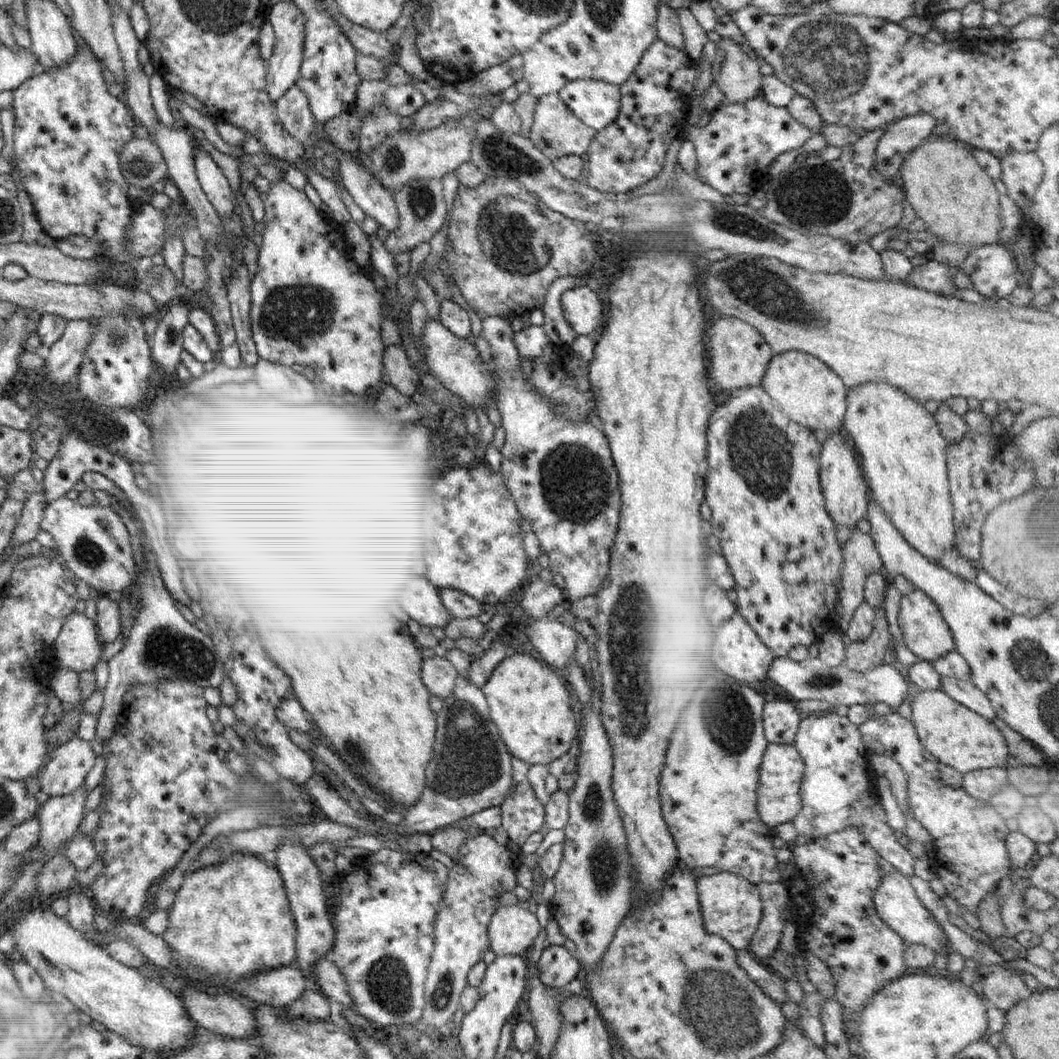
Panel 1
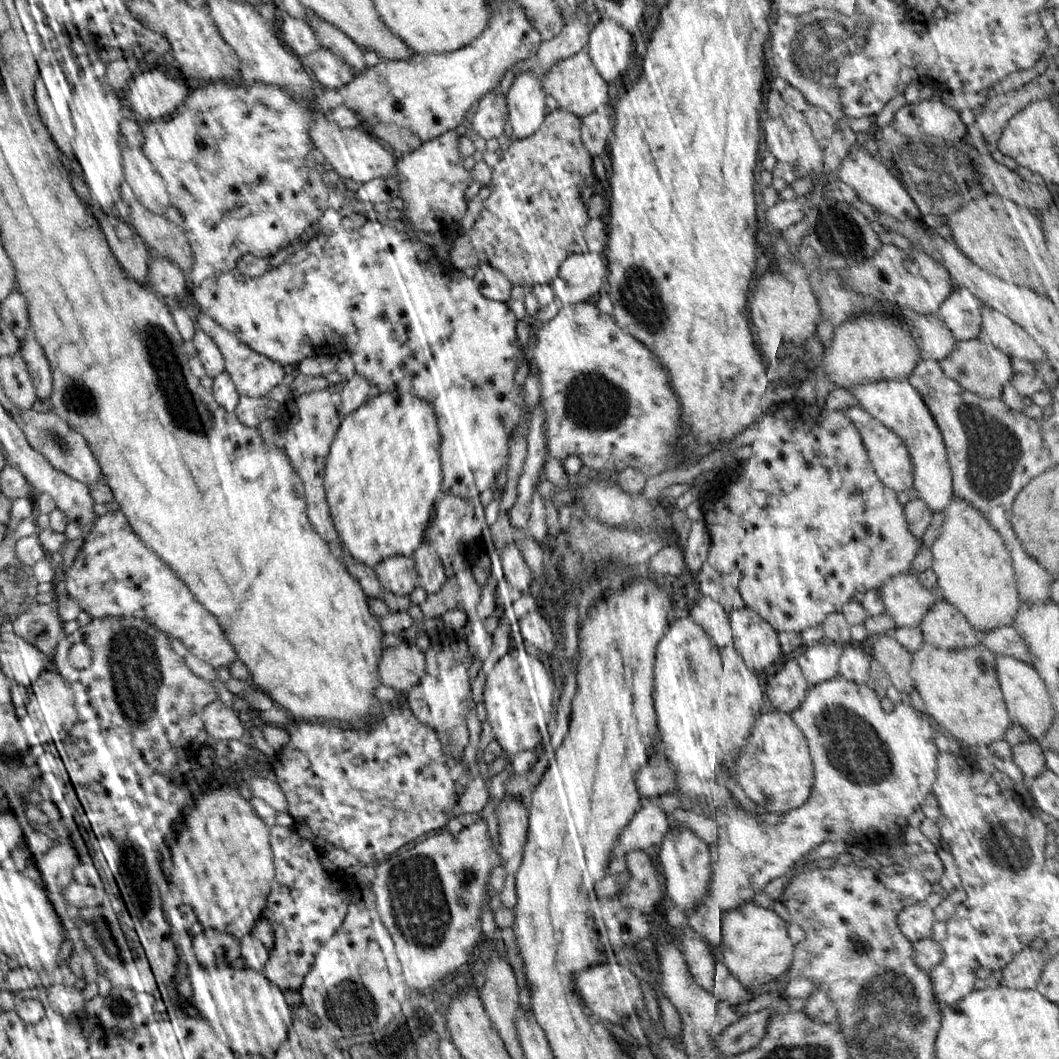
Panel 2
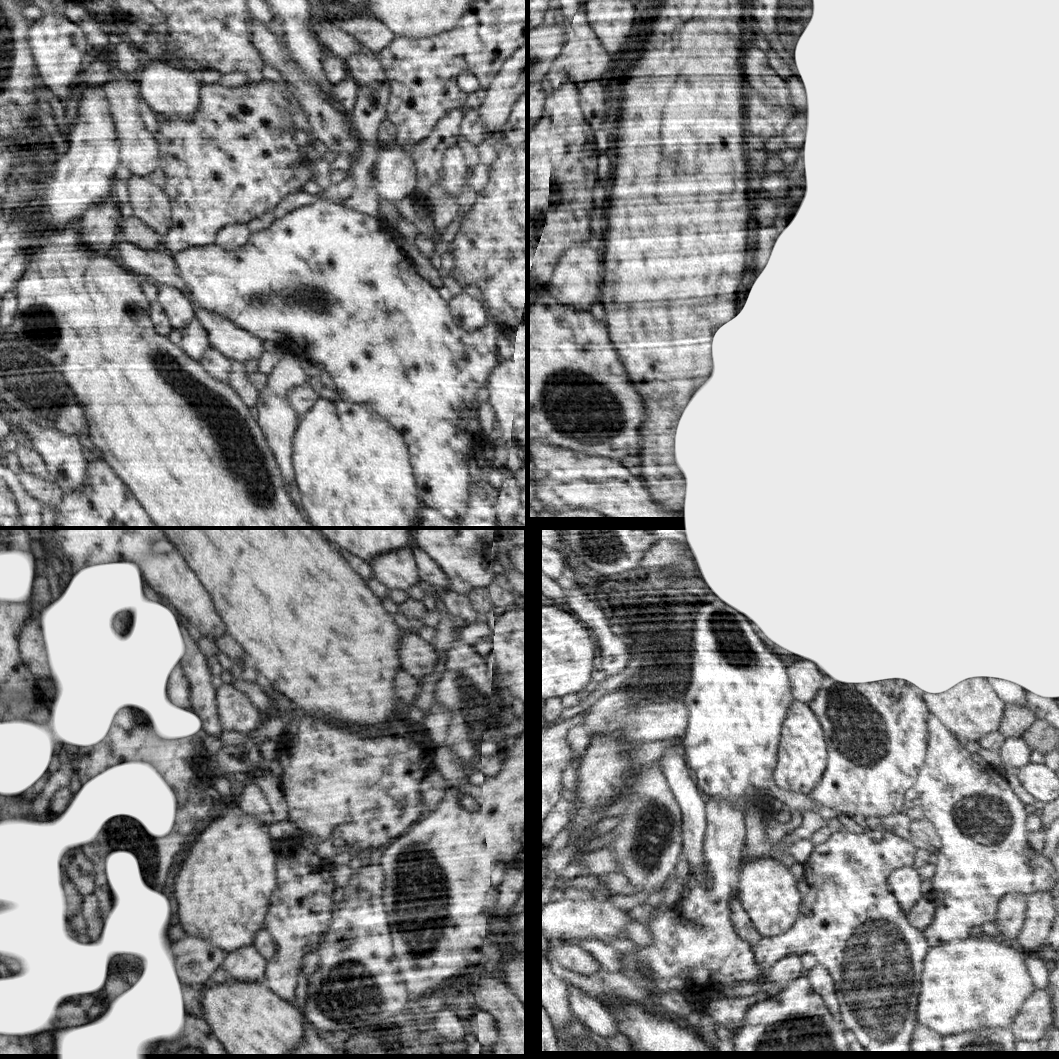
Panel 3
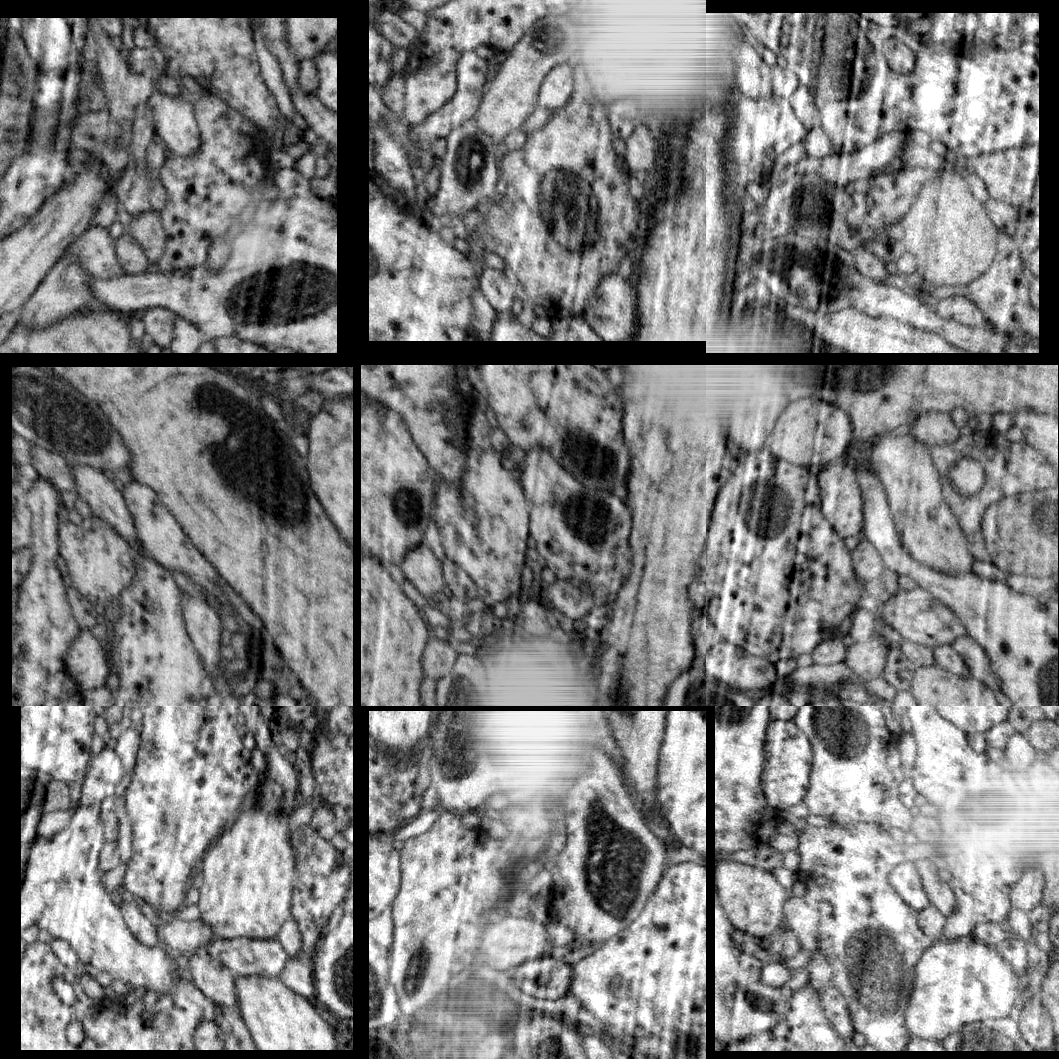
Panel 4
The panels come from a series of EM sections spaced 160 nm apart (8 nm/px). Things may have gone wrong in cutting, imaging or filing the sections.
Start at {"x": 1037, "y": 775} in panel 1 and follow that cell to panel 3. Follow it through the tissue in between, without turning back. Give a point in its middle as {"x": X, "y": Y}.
{"x": 1043, "y": 737}

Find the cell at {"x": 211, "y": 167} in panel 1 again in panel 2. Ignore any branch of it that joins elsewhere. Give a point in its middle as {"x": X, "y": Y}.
{"x": 154, "y": 95}

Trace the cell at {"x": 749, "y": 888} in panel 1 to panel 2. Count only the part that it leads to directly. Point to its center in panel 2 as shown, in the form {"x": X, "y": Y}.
{"x": 755, "y": 949}

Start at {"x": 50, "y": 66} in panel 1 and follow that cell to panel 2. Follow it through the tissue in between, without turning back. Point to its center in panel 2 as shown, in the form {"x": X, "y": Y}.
{"x": 52, "y": 93}

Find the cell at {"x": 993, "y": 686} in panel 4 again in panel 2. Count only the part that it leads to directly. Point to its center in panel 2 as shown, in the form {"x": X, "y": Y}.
{"x": 1027, "y": 701}

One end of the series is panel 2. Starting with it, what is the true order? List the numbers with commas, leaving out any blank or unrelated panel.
2, 3, 4, 1

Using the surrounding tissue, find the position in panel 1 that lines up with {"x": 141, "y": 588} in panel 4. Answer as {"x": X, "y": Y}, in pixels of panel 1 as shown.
{"x": 134, "y": 567}

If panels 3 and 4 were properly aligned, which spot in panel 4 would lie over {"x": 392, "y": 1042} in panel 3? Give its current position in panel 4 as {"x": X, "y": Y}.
{"x": 394, "y": 1047}

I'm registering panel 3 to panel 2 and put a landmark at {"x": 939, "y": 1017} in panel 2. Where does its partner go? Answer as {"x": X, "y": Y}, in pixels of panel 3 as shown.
{"x": 925, "y": 970}

